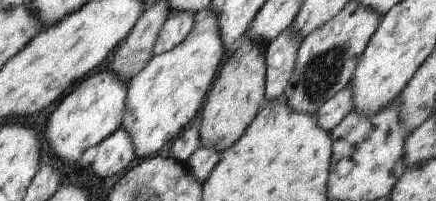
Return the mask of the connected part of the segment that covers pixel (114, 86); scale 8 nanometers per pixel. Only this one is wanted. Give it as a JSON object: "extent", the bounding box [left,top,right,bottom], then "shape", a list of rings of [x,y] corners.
{"extent":[44,72,127,165],"shape":[[[102,72],[78,83],[76,89],[66,95],[54,112],[48,117],[44,137],[49,142],[52,159],[60,159],[66,165],[74,165],[88,147],[94,147],[103,142],[109,135],[121,128],[122,116],[125,108],[125,95],[127,94],[127,84],[123,84],[118,76]]]}

